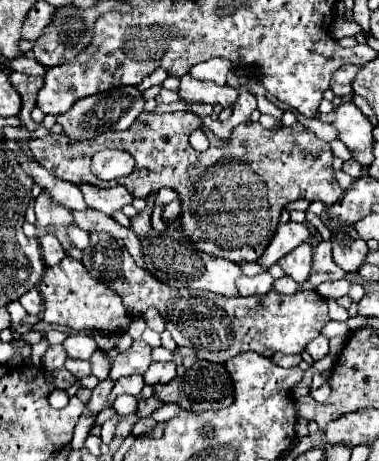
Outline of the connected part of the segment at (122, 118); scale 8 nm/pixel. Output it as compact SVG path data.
M120 86L112 88L108 92L100 92L94 96L88 96L84 100L78 100L68 112L58 116L58 124L62 126L62 134L68 136L74 142L84 142L96 138L96 132L108 132L108 130L126 130L130 124L138 118L138 114L144 110L144 98L134 86Z

